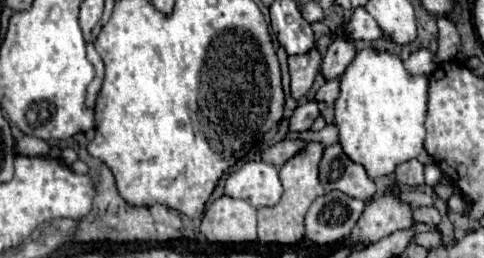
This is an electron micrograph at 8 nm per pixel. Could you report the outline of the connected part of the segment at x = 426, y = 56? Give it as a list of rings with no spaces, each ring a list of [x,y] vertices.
[[[418,49],[414,51],[414,55],[410,55],[410,59],[406,61],[406,69],[412,75],[430,75],[434,69],[438,67],[434,53],[430,49]]]

